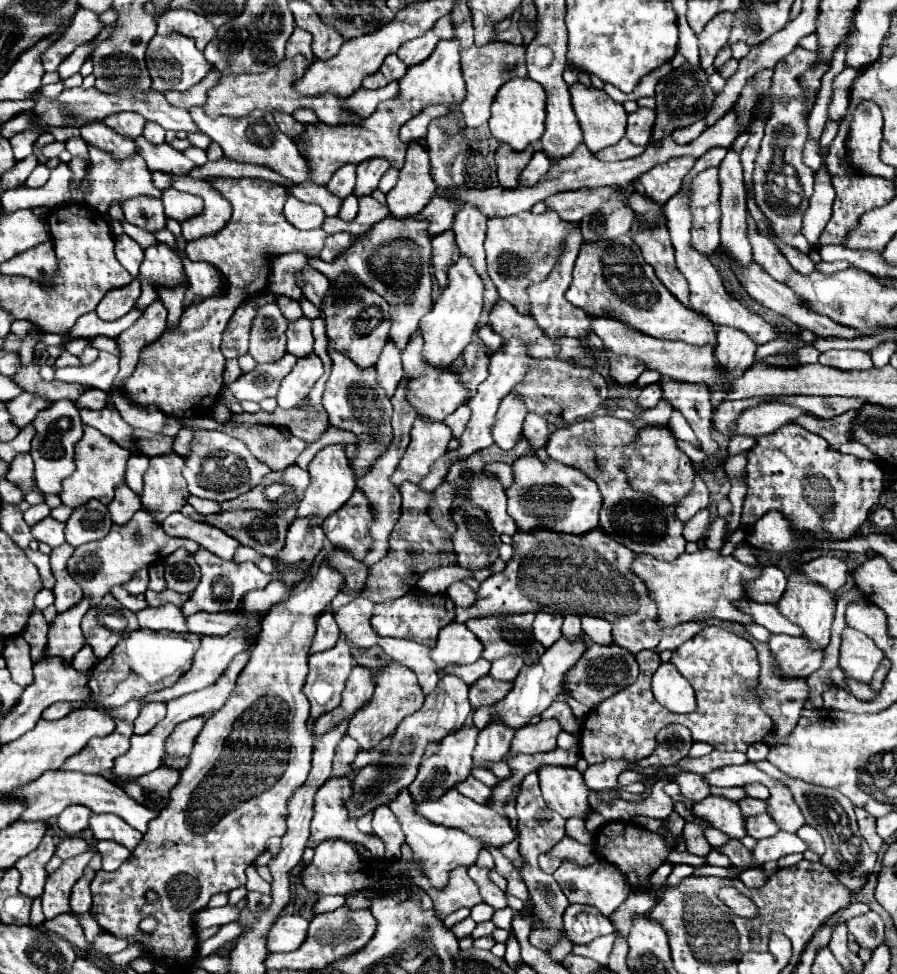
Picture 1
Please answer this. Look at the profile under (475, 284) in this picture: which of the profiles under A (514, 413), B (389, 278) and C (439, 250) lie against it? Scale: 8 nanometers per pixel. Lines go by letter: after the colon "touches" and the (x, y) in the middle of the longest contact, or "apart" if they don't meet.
A: apart
B: touches (425, 315)
C: touches (448, 270)

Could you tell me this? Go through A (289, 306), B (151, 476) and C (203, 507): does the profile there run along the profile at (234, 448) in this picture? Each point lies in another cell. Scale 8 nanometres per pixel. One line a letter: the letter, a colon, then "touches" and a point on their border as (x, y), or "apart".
A: apart
B: touches (184, 478)
C: touches (205, 498)

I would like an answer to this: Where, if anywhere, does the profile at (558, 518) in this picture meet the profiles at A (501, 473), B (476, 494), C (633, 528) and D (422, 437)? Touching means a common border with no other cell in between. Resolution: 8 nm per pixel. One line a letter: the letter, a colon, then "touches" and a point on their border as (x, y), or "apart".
A: touches (513, 477)
B: touches (507, 511)
C: touches (585, 476)
D: apart

